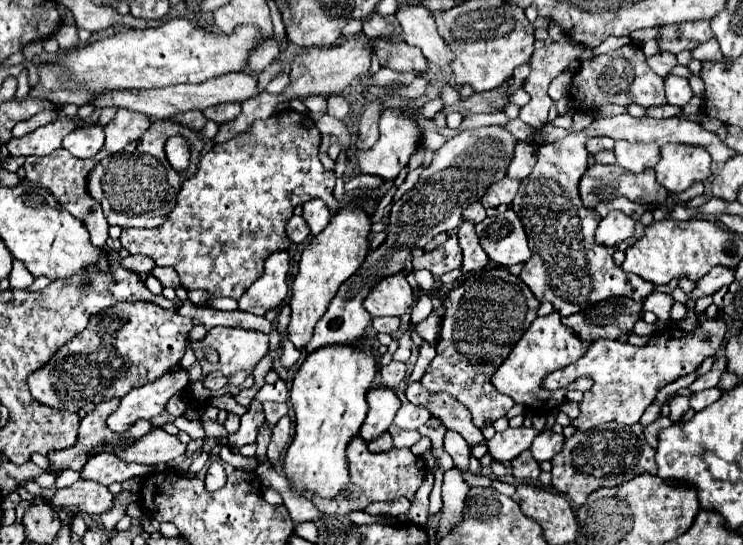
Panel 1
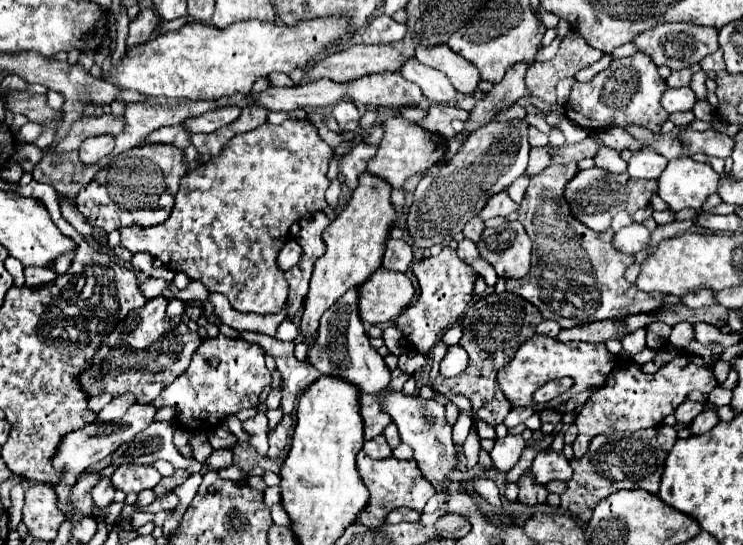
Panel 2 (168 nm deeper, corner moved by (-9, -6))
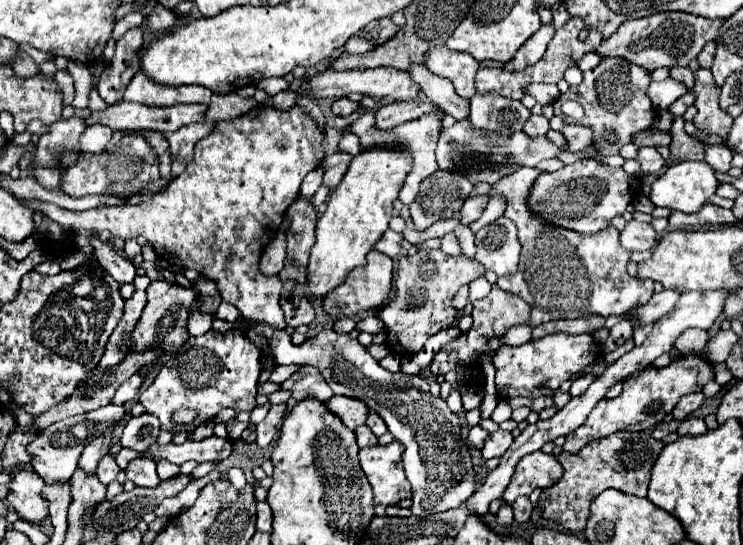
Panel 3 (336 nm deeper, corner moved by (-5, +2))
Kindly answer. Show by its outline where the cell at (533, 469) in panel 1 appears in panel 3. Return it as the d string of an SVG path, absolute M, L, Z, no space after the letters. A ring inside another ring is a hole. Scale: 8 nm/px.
M518 497L514 503L512 503L512 509L514 509L514 519L518 523L524 523L530 519L530 513L532 513L532 503L530 503L530 497Z

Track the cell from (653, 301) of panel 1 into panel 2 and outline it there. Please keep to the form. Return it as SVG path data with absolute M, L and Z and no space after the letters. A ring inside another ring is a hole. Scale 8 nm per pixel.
M678 323L672 327L670 343L676 347L684 347L694 339L694 327L690 323Z

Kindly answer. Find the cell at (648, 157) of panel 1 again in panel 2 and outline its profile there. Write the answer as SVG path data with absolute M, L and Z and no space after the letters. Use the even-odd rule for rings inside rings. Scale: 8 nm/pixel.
M644 147L632 155L628 161L628 173L636 179L658 179L666 169L668 159L656 153L652 147Z

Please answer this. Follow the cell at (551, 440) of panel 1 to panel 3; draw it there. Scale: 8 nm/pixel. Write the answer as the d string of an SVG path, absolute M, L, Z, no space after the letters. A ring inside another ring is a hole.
M544 451L530 453L516 465L516 473L502 499L506 503L514 503L518 495L530 495L536 487L552 487L562 477L562 473L564 469L554 455L548 455Z

